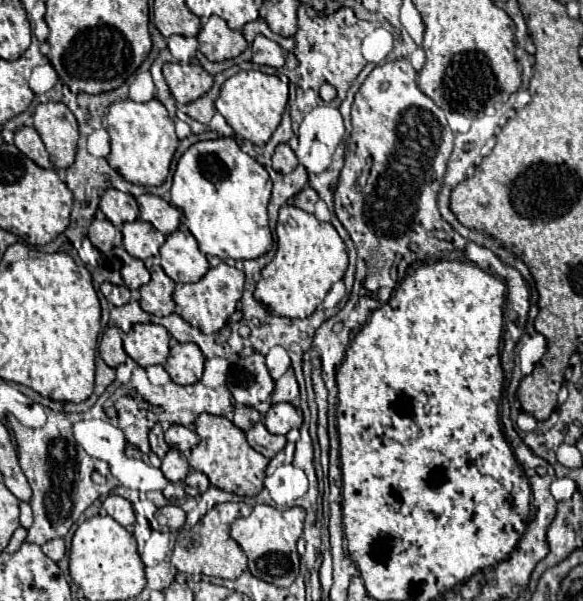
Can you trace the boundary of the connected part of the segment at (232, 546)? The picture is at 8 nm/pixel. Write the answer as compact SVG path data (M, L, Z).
M223 502L215 504L193 528L179 530L177 542L173 548L171 564L181 574L205 574L217 578L239 578L247 570L247 556L243 548L229 536L229 528L233 520L251 514L251 506L245 502Z

